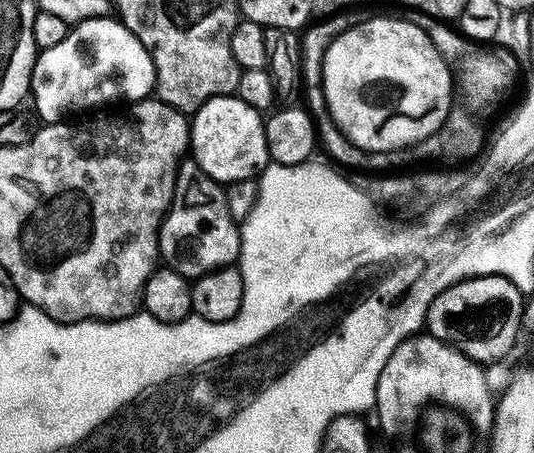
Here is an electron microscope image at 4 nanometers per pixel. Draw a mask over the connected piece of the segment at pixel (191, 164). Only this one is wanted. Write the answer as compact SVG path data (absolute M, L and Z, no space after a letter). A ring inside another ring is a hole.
M186 159L179 164L178 178L174 184L174 197L170 208L166 210L166 218L158 232L158 251L161 260L171 269L175 269L187 279L197 279L217 269L233 266L242 252L242 234L240 225L229 213L226 189L202 170L198 162Z

